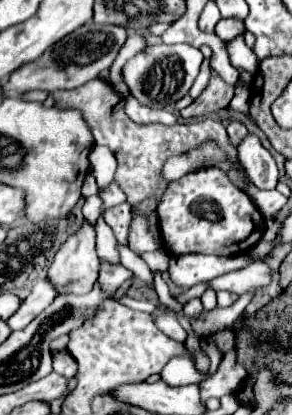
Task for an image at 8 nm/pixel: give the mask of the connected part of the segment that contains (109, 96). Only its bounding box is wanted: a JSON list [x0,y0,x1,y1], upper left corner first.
[56,79,248,205]

